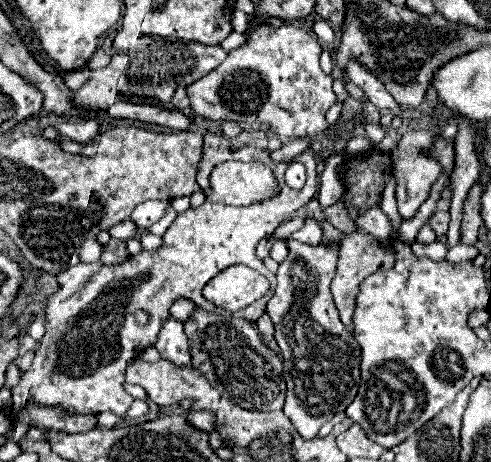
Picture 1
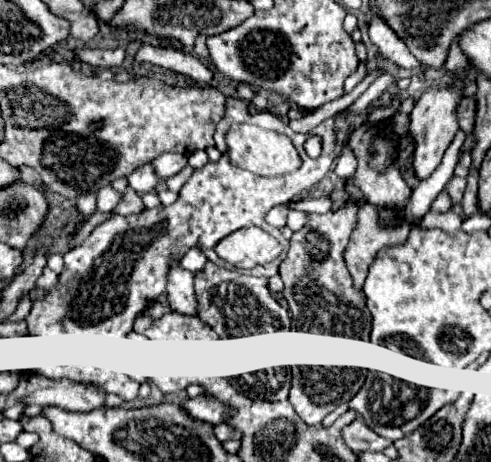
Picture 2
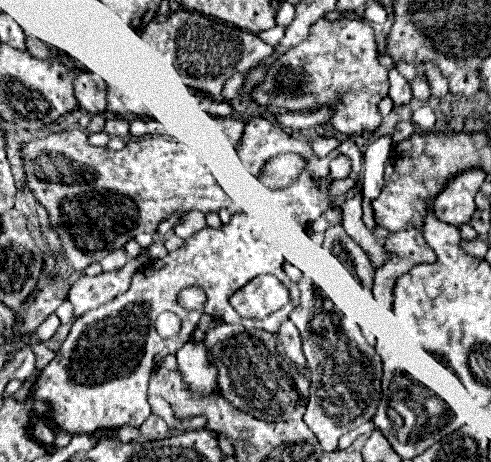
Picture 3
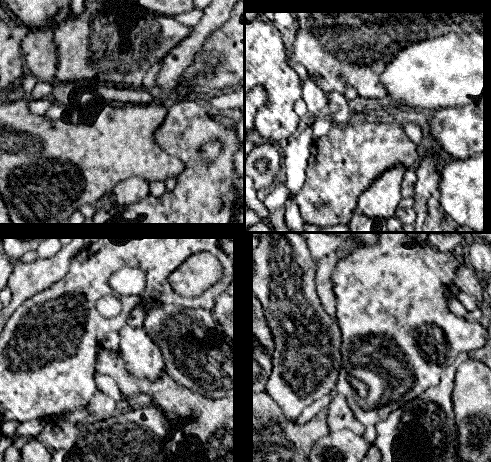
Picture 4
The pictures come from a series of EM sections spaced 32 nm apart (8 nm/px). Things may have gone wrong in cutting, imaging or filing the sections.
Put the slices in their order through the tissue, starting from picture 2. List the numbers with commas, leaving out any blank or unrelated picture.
2, 1, 3, 4

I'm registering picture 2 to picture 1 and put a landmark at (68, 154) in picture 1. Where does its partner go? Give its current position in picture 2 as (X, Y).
(94, 83)

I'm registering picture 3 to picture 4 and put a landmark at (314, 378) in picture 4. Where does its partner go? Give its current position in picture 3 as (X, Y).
(352, 407)

